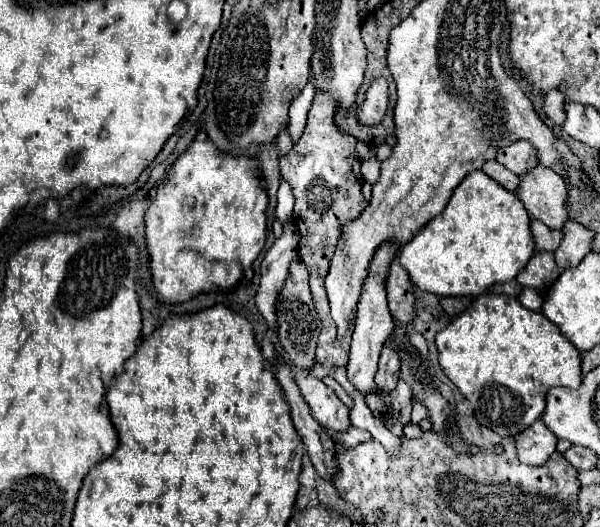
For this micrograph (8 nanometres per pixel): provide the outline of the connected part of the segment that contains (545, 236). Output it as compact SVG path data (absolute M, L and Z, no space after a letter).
M532 220L530 230L532 230L532 236L536 240L536 250L554 252L560 246L560 242L562 242L562 232L548 228L540 220Z

